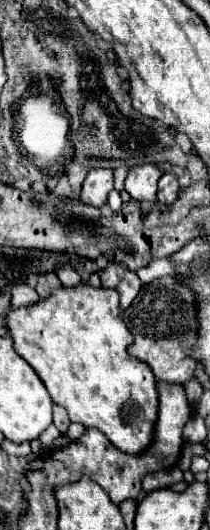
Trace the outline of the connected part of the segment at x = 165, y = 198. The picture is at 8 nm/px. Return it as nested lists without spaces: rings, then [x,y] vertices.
[[[165,172],[161,178],[159,178],[159,190],[157,190],[157,204],[163,206],[163,204],[173,204],[179,196],[179,182],[173,174]]]

